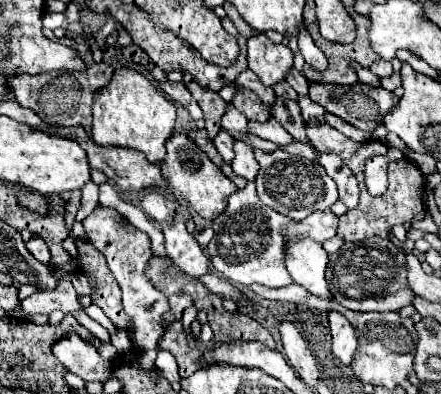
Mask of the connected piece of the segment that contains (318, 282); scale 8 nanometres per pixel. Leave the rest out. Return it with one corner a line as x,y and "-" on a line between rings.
289,239
285,265
297,285
321,299
331,299
329,283
325,279
327,257
325,249
311,239

